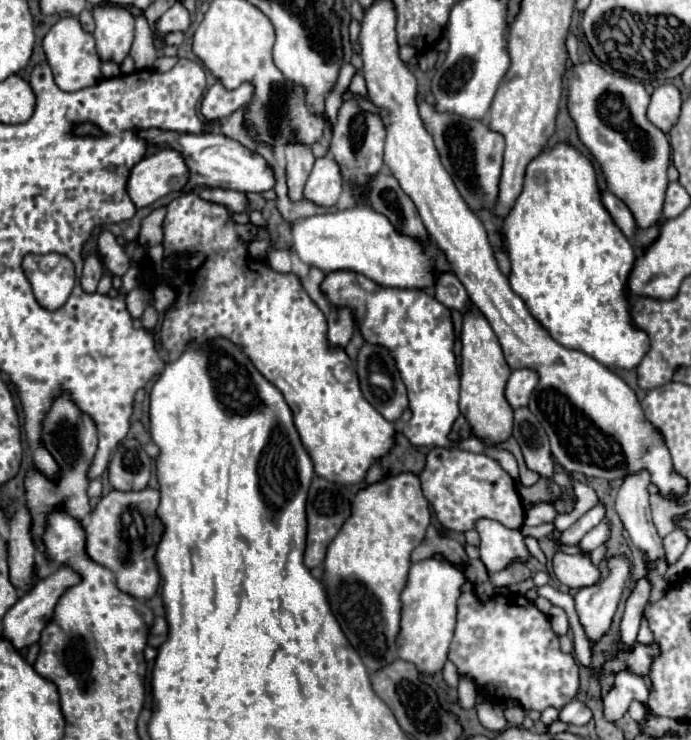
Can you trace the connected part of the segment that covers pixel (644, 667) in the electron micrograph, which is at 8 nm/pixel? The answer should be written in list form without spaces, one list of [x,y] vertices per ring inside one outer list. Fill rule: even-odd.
[[[636,642],[634,646],[626,648],[622,644],[618,644],[618,652],[612,660],[606,660],[602,670],[608,672],[608,674],[616,674],[616,672],[632,672],[632,674],[638,674],[646,680],[648,688],[652,688],[652,682],[650,682],[650,666],[652,662],[660,656],[660,646],[656,642],[652,644],[640,644]]]

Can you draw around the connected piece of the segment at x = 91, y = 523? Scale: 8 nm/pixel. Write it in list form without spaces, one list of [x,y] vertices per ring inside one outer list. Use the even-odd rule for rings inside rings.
[[[144,488],[140,492],[122,492],[122,490],[112,490],[110,494],[106,494],[98,506],[92,510],[92,514],[88,516],[88,520],[84,522],[84,532],[86,532],[86,556],[90,560],[94,560],[96,564],[106,566],[108,570],[114,572],[118,588],[122,588],[122,592],[140,598],[140,600],[148,600],[156,594],[158,584],[160,584],[160,572],[156,566],[156,548],[162,532],[164,532],[164,524],[156,514],[156,508],[160,504],[160,492],[154,488]],[[136,506],[144,518],[146,518],[146,526],[148,526],[148,536],[144,536],[144,554],[130,554],[126,542],[120,536],[122,524],[120,524],[120,516],[126,508]]]

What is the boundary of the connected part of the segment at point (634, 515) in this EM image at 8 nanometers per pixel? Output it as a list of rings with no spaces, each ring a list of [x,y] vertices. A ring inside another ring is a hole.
[[[646,468],[628,474],[616,496],[616,512],[626,530],[630,532],[632,542],[642,552],[644,560],[658,560],[660,556],[664,556],[664,548],[652,524],[648,506],[648,486],[650,472]]]

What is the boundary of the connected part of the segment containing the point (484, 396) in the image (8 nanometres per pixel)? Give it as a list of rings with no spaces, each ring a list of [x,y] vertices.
[[[470,304],[470,310],[464,314],[464,326],[462,326],[462,362],[460,362],[460,412],[466,418],[468,426],[472,428],[472,434],[476,434],[486,446],[496,446],[502,444],[504,440],[508,440],[512,436],[512,414],[514,410],[510,408],[508,400],[504,398],[504,388],[506,388],[506,380],[512,374],[512,370],[508,368],[502,348],[498,344],[496,334],[492,332],[488,320],[480,314],[480,310],[476,310]]]

